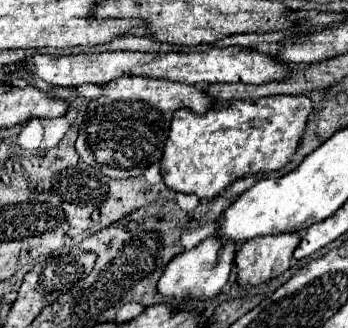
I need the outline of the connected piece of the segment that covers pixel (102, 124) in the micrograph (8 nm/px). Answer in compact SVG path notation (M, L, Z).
M124 76L102 88L102 96L90 100L86 106L84 122L76 140L76 154L82 162L102 170L110 178L140 176L152 162L160 162L170 120L178 108L204 114L212 106L212 98L204 90L180 82Z

